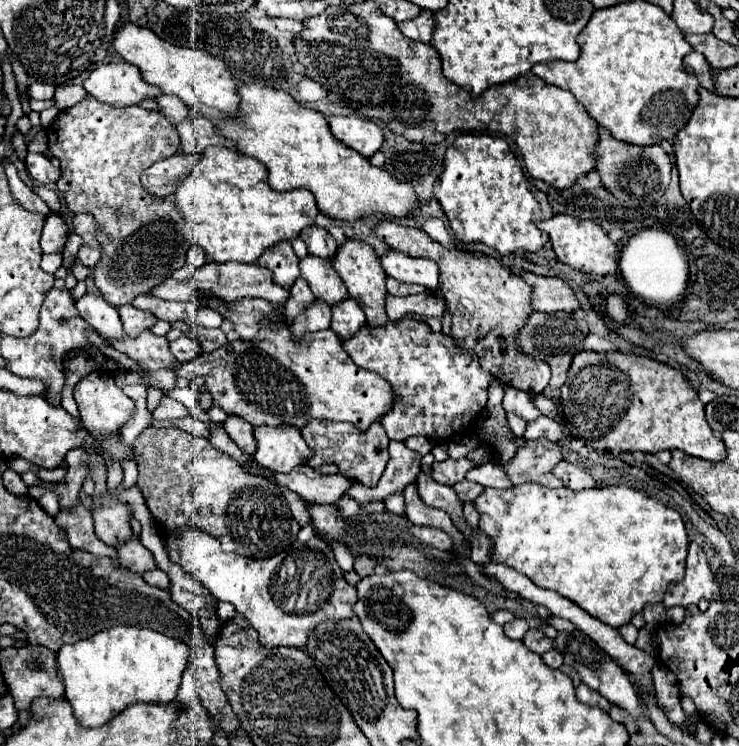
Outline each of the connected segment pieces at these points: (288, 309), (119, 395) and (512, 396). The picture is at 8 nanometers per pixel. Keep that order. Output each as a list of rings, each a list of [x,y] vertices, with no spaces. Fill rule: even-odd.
[[[303,278],[295,280],[289,294],[291,296],[289,296],[289,300],[285,302],[283,308],[285,308],[285,318],[291,322],[291,320],[295,320],[295,316],[299,316],[299,312],[303,312],[315,300],[315,296],[313,296],[309,284]]]
[[[97,370],[77,382],[75,402],[79,406],[79,416],[81,416],[83,426],[97,438],[109,436],[109,434],[121,430],[123,424],[131,418],[131,414],[135,410],[133,400],[129,400],[129,396],[123,394],[123,390],[115,384],[113,376],[109,376],[105,372],[97,372]]]
[[[503,386],[503,408],[505,412],[515,412],[517,416],[525,418],[527,422],[535,420],[539,416],[539,410],[533,406],[531,396],[527,396],[527,392],[519,392],[517,388],[511,386]]]

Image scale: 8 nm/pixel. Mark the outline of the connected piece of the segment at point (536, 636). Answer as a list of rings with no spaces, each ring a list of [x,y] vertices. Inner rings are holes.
[[[529,630],[529,632],[525,634],[525,638],[523,638],[523,644],[525,644],[531,652],[535,652],[535,654],[545,654],[547,650],[551,650],[553,640],[547,638],[541,630]]]

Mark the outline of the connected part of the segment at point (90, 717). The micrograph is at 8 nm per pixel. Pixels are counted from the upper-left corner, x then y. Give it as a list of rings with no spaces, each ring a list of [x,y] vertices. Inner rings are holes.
[[[115,626],[87,640],[63,646],[57,652],[65,682],[65,700],[73,706],[77,720],[89,728],[107,724],[137,702],[173,704],[187,660],[189,648],[181,640],[135,626]]]

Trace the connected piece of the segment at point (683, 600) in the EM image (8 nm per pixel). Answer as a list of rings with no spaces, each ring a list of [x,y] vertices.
[[[691,542],[685,578],[679,584],[673,584],[667,588],[663,606],[665,608],[673,608],[673,606],[687,608],[691,604],[699,604],[699,600],[713,600],[717,592],[719,592],[719,584],[715,582],[715,576],[709,568],[705,552],[695,542]]]

